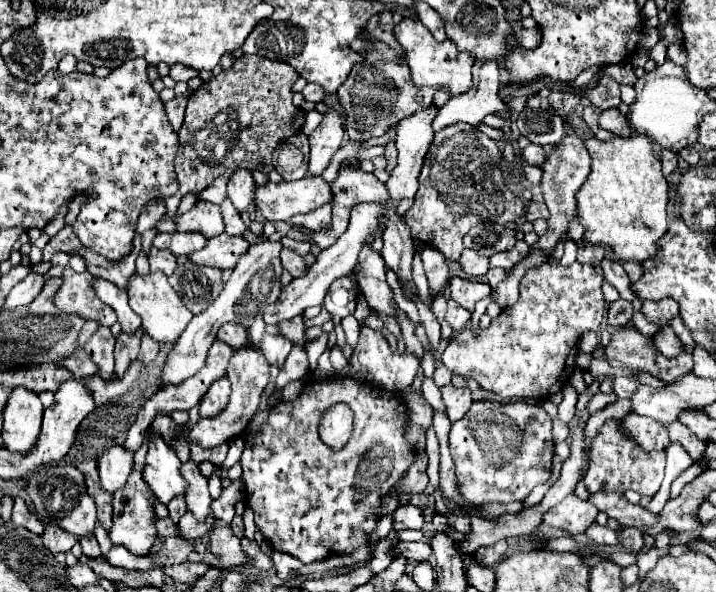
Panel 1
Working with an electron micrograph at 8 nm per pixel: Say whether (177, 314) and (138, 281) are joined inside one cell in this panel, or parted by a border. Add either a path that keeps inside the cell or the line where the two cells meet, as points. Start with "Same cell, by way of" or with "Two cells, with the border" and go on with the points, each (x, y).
Same cell, by way of (153, 303)

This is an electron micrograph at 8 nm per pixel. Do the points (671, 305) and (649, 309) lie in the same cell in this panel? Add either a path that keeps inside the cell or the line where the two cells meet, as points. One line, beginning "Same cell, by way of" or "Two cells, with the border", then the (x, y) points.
Same cell, by way of (659, 309)

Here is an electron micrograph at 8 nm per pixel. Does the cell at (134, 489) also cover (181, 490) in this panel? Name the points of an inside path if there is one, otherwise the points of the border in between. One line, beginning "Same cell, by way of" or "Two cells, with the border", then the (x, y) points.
Two cells, with the border (145, 440), (149, 441), (149, 449), (145, 469), (143, 470), (143, 478), (149, 484), (156, 497)

